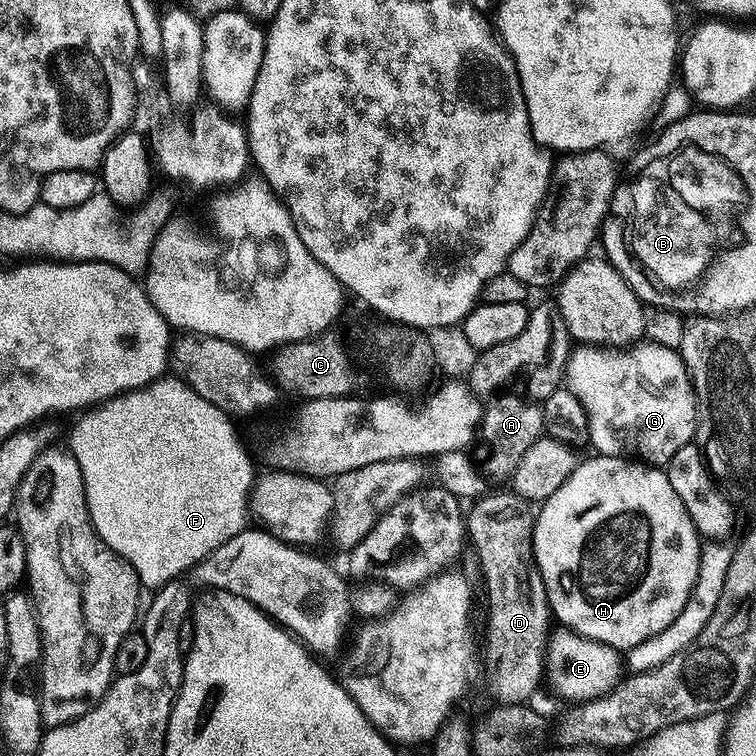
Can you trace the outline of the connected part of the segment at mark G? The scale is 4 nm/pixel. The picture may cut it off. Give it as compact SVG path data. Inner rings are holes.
M642 342L629 350L605 350L600 346L576 346L571 349L566 365L566 384L571 388L574 395L580 399L582 406L588 415L588 440L593 444L595 451L601 456L623 456L625 458L635 458L637 461L653 466L664 466L682 446L693 443L696 434L696 399L692 393L692 383L688 377L688 371L684 365L684 360L680 357L679 351L675 348L658 346Z

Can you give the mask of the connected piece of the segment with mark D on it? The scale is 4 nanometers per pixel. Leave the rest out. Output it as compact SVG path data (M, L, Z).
M505 490L505 492L487 493L479 497L473 504L472 508L466 514L466 536L472 544L477 548L476 556L480 559L480 568L484 571L484 588L486 591L486 602L498 602L498 608L494 612L486 612L486 614L494 614L494 626L496 626L496 636L498 636L498 644L502 644L502 650L506 650L504 654L504 664L502 664L502 690L494 690L495 697L499 700L500 704L523 704L541 687L540 679L546 676L546 653L548 650L548 637L550 635L550 627L548 628L548 620L550 621L550 609L548 606L548 595L544 589L544 583L540 577L540 571L536 565L536 557L532 555L532 535L536 529L536 522L534 519L534 512L531 503L523 499L523 497L516 493Z

